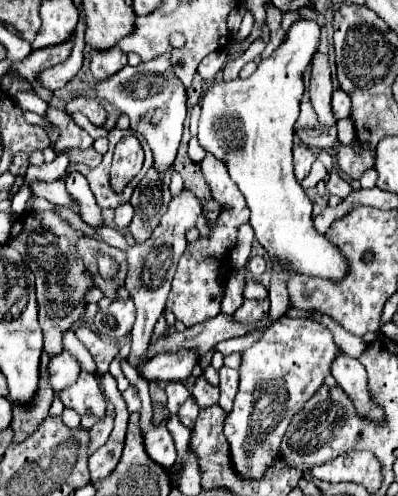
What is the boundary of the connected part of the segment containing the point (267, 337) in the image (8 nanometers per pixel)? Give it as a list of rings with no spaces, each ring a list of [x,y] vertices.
[[[278,318],[270,330],[242,354],[242,364],[240,364],[240,388],[234,400],[232,412],[226,416],[224,424],[224,434],[230,442],[232,448],[232,458],[234,458],[234,468],[238,474],[246,478],[260,478],[266,472],[266,466],[274,462],[278,456],[278,446],[282,442],[282,436],[292,420],[294,414],[298,414],[304,404],[322,388],[326,376],[332,372],[332,362],[334,358],[342,354],[342,350],[334,344],[332,334],[326,326],[312,322],[308,318]]]

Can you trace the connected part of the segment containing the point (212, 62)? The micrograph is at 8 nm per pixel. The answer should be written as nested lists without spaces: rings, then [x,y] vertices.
[[[217,50],[206,56],[198,67],[198,73],[205,80],[215,79],[216,75],[223,69],[227,55],[225,50]]]

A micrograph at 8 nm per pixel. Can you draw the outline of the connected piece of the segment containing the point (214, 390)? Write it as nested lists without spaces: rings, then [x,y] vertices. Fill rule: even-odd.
[[[200,376],[200,378],[196,378],[196,384],[192,388],[192,396],[198,402],[198,406],[212,406],[218,402],[220,388],[208,384],[208,380],[204,376]]]

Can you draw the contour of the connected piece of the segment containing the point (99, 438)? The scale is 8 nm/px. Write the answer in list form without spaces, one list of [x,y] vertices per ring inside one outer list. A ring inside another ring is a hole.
[[[106,414],[100,422],[96,422],[92,428],[90,428],[90,438],[92,438],[92,444],[90,444],[90,450],[88,454],[92,454],[94,450],[98,450],[110,436],[112,432],[112,424],[114,424],[114,418],[110,414]]]

